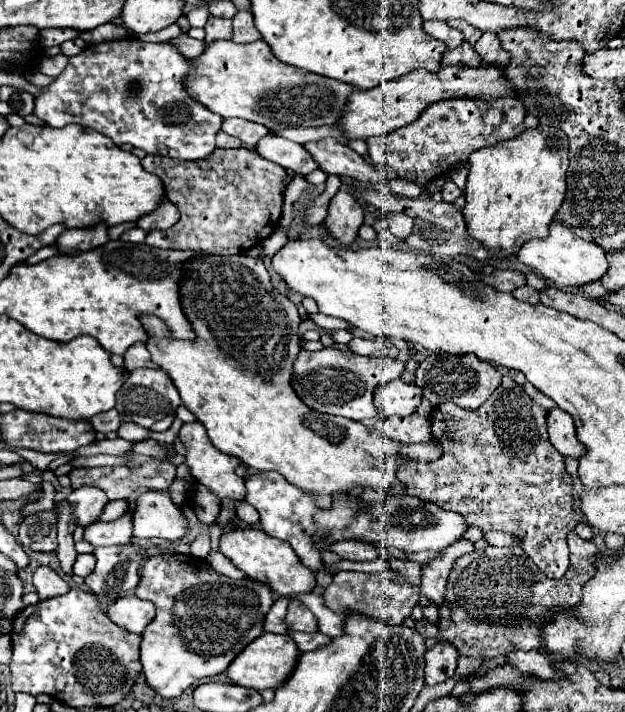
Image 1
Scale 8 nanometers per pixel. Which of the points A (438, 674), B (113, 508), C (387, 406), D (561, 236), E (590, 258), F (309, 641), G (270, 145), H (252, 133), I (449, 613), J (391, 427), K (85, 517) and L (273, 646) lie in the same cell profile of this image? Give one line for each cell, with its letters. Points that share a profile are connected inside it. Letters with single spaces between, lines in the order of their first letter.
A
B
C
D E
F
G
H
I
J
K
L

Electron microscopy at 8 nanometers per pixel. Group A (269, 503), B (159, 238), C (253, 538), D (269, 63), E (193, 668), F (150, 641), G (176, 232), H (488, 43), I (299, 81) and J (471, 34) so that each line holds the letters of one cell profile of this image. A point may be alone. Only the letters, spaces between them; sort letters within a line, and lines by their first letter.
A
B G
C
D I
E F
H
J

